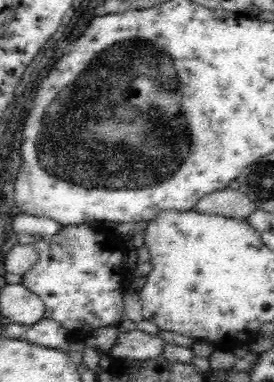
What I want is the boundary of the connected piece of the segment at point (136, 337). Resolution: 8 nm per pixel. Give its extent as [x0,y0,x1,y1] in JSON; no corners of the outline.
[108,330,164,360]

